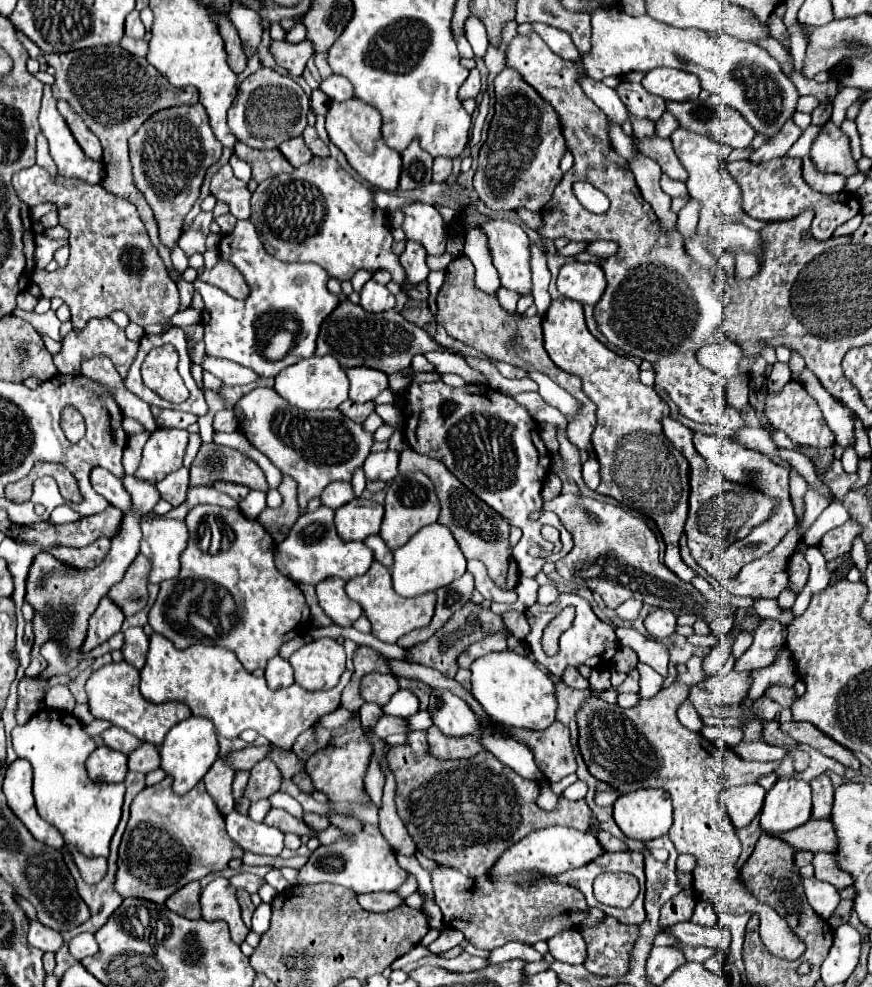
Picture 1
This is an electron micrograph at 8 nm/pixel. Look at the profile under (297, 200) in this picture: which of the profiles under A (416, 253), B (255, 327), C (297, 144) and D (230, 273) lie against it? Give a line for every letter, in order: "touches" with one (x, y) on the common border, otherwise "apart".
A: touches (404, 270)
B: touches (279, 259)
C: touches (304, 163)
D: apart

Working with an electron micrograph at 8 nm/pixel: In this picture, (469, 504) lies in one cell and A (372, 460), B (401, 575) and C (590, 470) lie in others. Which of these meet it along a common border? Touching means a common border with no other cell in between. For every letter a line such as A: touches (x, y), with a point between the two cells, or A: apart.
A: touches (398, 462)
B: touches (454, 539)
C: apart

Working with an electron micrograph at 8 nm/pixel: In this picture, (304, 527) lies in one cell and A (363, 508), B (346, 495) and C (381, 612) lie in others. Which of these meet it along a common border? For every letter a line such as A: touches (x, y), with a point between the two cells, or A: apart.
A: touches (339, 535)
B: touches (328, 507)
C: touches (362, 574)

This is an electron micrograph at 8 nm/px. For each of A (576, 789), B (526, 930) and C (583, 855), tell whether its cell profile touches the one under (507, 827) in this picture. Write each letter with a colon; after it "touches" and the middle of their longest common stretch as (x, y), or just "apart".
A: touches (569, 799)
B: touches (464, 873)
C: touches (535, 831)

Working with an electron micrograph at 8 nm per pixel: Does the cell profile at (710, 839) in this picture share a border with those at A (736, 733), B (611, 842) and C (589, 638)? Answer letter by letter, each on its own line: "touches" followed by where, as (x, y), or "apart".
A: touches (712, 742)
B: apart
C: touches (601, 666)

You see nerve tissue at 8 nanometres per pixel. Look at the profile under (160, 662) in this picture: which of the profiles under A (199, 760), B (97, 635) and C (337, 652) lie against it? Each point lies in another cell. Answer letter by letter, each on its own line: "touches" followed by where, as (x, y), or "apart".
A: touches (208, 719)
B: apart
C: touches (319, 689)

